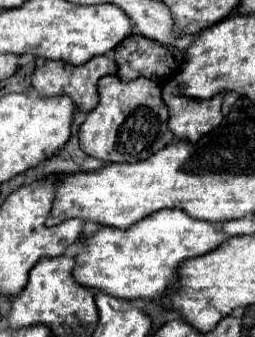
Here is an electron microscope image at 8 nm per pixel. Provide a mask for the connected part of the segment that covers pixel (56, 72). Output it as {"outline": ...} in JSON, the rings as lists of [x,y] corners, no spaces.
{"outline":[[[95,56],[89,62],[81,64],[81,66],[73,66],[69,62],[63,60],[45,60],[43,66],[35,68],[33,76],[31,76],[31,86],[41,94],[41,96],[55,96],[55,94],[67,94],[73,98],[75,106],[81,112],[91,112],[99,100],[99,90],[97,90],[97,82],[101,76],[105,74],[115,74],[117,72],[117,64],[113,58],[109,56]]]}

